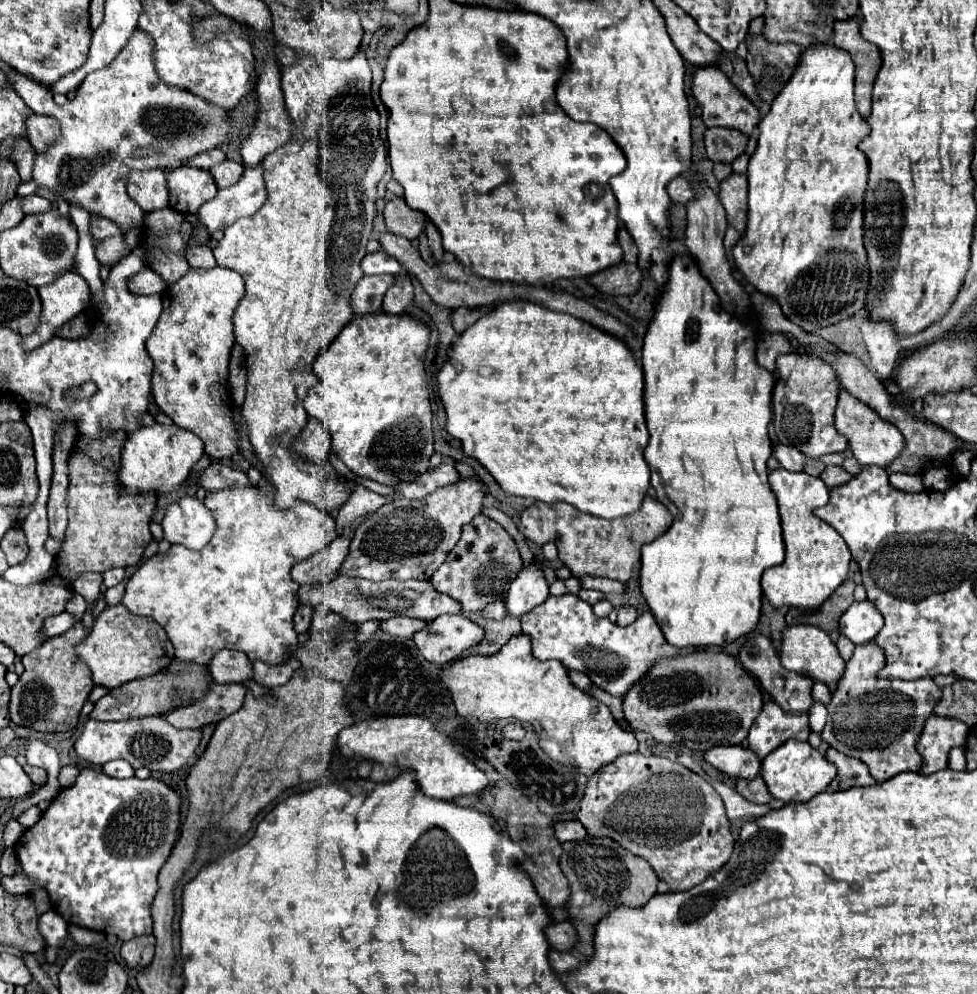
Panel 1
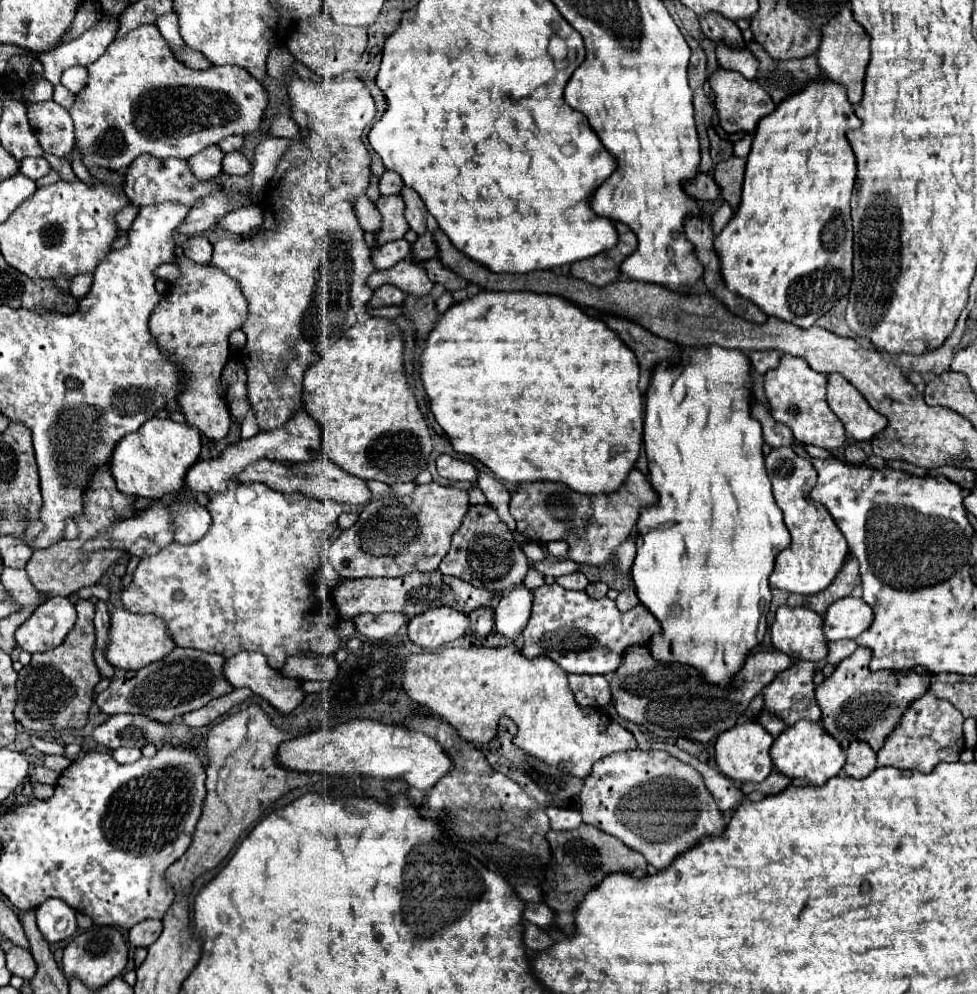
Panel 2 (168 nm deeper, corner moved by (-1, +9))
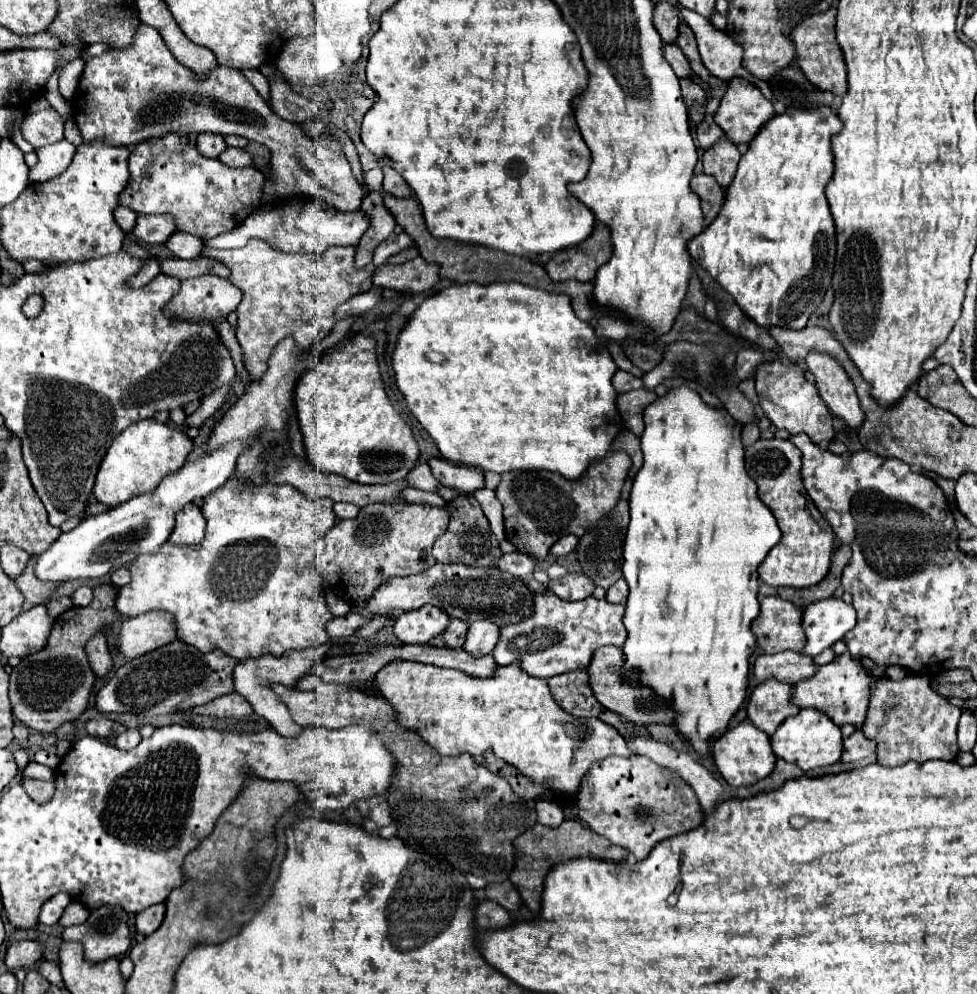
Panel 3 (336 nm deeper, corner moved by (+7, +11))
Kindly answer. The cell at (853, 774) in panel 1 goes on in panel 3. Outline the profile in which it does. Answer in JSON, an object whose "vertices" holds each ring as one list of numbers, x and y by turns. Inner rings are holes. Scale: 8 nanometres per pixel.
{"vertices":[[856,730,850,738,844,740,844,752,842,762,860,762,864,758,870,758,876,754,874,740,866,738,860,730]]}

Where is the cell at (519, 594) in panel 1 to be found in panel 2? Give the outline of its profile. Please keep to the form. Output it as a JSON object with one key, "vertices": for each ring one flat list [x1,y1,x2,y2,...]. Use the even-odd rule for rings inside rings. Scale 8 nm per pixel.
{"vertices":[[518,586,512,592,506,592,494,612,494,630,510,640,516,640,530,618,530,608,532,608,530,588]]}

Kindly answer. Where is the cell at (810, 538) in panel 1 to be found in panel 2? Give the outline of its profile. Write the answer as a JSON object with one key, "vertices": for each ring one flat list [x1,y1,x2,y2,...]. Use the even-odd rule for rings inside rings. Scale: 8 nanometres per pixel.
{"vertices":[[786,446,774,448,766,456,766,470,772,480,776,504,784,512,784,522,792,536,792,544,776,558,774,572,770,574,770,586,794,594,818,594,830,586,844,566,848,558,846,538,838,530,830,512,810,498,810,490,816,486,818,472,806,456]]}

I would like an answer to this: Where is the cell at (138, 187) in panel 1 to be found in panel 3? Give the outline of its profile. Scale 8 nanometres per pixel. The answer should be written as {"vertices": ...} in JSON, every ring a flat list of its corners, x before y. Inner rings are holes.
{"vertices":[[170,132,162,140,144,140,132,148,130,182,120,194,120,204,138,214,170,214,178,230,206,240,242,224,258,208,264,182,260,170,252,166,230,168,218,158,206,158,198,152,194,140,182,140,176,132]]}

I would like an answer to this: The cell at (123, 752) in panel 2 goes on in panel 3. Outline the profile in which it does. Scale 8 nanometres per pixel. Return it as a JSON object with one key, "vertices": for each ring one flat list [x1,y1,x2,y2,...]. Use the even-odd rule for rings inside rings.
{"vertices":[[128,728,126,732,122,732,122,734,116,738,116,744,118,744,120,750,132,750,134,746,138,746,140,740,142,740,140,730,138,730,138,728]]}

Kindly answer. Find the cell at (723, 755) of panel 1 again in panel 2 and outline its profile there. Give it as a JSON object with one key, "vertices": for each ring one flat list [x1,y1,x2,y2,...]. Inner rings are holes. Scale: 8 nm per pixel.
{"vertices":[[748,722,748,724,738,724,726,734,720,734,716,740,716,764,726,774,730,780,736,782,762,782,770,770,772,770,772,760,770,760,770,746,774,738,758,724,758,722]]}

